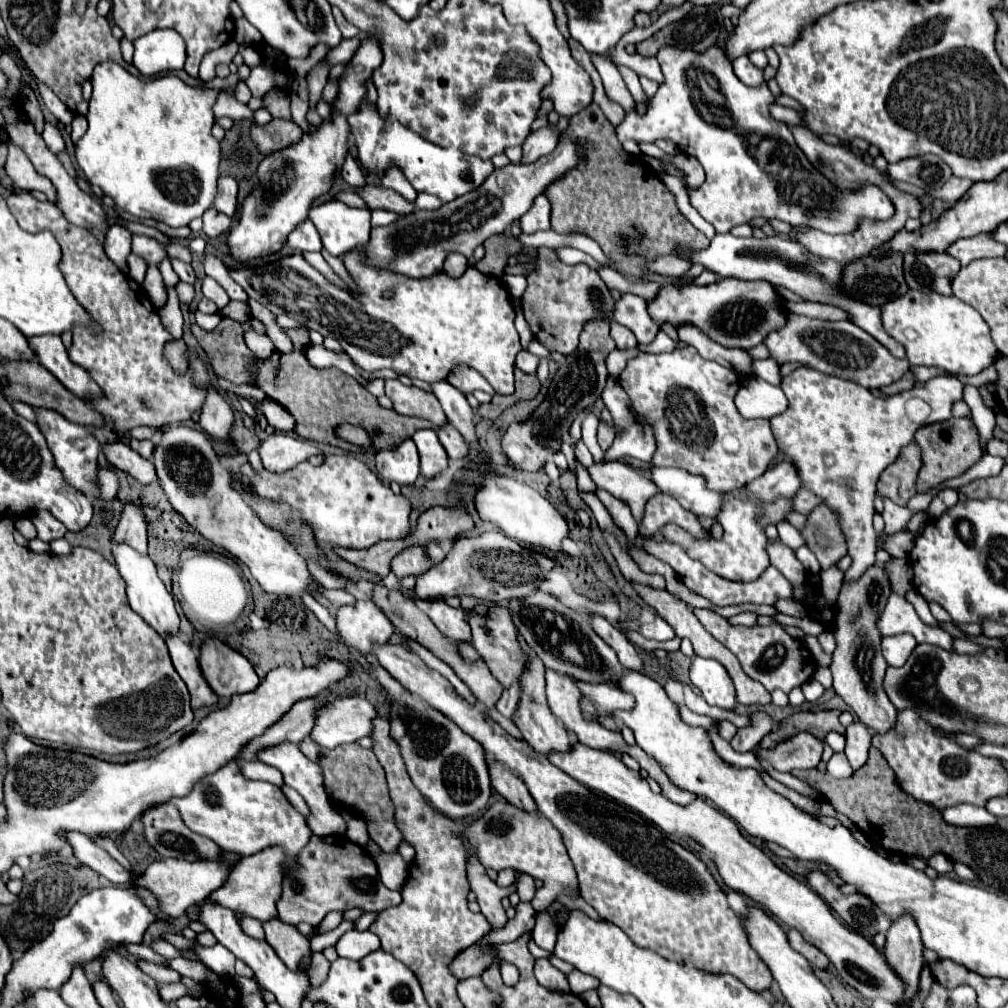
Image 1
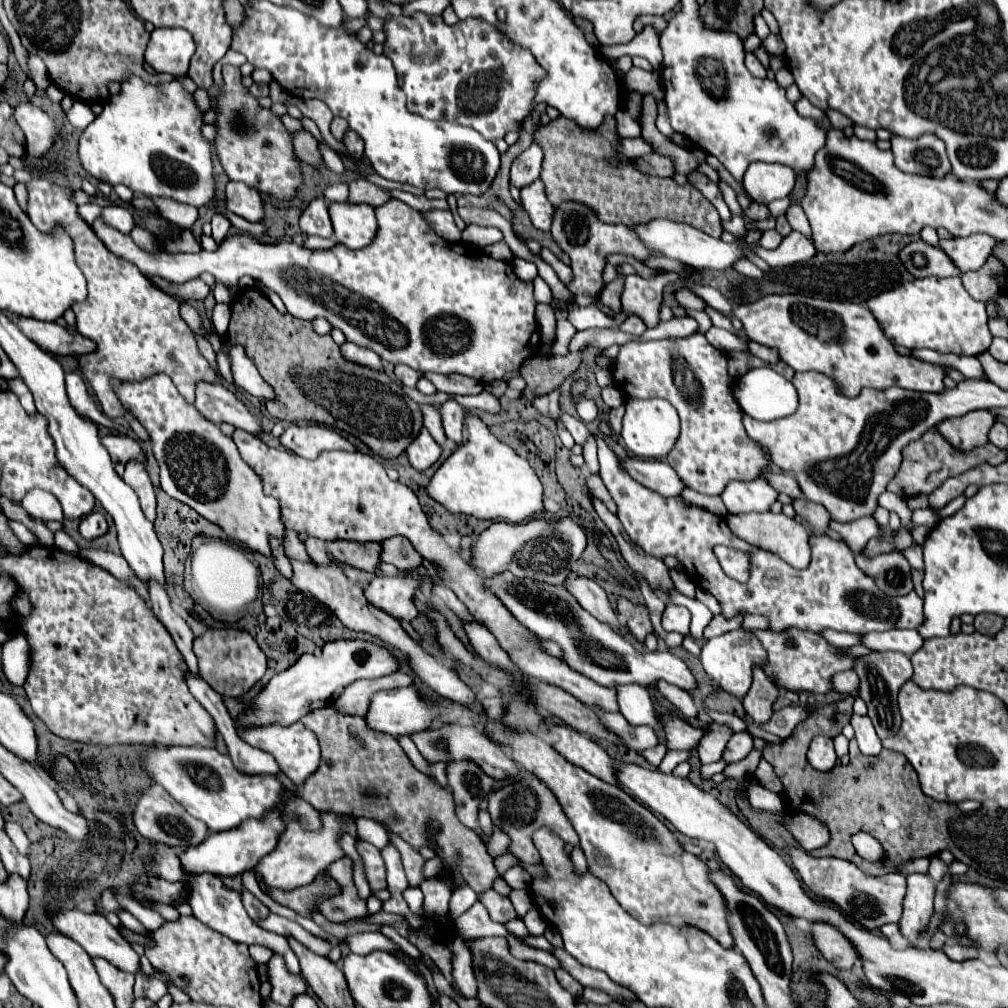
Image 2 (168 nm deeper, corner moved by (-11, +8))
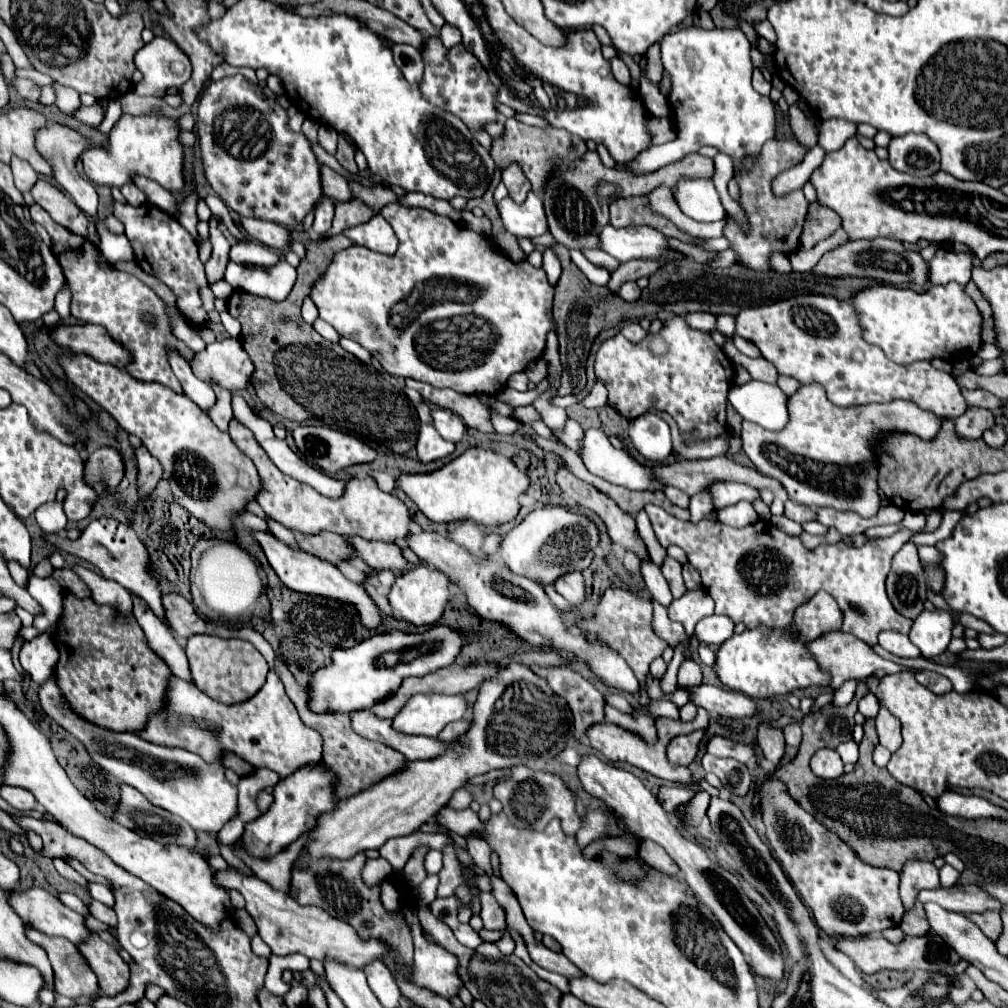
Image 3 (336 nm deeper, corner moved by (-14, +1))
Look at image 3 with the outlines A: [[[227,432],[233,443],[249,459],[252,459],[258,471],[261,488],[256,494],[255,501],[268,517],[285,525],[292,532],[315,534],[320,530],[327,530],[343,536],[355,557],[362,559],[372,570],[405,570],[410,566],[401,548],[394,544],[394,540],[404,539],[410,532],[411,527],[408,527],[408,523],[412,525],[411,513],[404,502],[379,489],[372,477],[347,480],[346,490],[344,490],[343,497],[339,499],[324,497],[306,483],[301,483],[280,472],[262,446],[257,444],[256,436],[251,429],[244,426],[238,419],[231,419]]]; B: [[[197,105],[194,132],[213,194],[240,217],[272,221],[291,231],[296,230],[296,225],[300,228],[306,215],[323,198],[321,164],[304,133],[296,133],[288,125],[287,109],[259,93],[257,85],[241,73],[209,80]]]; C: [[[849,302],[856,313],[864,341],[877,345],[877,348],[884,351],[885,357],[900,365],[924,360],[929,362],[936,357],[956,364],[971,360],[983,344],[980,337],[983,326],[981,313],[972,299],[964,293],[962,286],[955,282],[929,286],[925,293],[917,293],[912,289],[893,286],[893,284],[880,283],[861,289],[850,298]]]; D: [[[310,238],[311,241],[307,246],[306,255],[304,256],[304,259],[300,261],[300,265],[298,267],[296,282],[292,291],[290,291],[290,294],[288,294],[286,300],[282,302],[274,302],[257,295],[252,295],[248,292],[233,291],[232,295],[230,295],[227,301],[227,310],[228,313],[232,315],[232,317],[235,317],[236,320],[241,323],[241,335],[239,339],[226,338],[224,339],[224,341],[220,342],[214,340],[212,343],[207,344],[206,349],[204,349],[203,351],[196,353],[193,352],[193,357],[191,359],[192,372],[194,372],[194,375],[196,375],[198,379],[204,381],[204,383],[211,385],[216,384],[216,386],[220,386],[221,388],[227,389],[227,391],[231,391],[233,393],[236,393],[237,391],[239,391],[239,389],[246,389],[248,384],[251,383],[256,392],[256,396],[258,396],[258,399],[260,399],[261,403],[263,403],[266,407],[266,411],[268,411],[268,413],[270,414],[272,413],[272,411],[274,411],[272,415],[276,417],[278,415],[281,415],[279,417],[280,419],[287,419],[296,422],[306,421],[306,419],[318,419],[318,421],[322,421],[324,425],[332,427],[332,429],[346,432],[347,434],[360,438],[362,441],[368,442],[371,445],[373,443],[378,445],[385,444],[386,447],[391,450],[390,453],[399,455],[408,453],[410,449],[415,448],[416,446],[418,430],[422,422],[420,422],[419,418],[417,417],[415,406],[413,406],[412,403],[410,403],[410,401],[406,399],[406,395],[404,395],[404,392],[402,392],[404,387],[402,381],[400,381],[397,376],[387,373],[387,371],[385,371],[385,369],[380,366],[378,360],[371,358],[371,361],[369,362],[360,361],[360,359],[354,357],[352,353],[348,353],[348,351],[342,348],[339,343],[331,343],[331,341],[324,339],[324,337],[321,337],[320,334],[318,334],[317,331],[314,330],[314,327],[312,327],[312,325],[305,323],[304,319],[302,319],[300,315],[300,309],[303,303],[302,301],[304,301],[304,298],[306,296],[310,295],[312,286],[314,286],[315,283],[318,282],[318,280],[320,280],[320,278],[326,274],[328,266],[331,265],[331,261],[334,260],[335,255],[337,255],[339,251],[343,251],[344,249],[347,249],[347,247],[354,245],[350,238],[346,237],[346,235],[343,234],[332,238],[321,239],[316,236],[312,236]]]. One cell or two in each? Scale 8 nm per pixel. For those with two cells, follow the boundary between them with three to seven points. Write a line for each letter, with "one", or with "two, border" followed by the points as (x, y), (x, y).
A: two, border (344, 537), (355, 534), (367, 539), (393, 542)
B: one
C: one
D: two, border (240, 339), (241, 346), (251, 362), (252, 371), (249, 378), (251, 382)

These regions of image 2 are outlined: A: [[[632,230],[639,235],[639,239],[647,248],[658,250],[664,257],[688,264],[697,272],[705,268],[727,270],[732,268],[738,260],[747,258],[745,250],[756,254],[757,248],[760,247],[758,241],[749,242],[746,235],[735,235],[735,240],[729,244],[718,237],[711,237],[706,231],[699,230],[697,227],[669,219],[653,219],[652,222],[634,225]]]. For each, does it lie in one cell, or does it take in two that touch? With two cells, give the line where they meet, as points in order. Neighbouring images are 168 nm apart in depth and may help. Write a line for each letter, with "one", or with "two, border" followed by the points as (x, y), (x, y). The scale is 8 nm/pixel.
A: one

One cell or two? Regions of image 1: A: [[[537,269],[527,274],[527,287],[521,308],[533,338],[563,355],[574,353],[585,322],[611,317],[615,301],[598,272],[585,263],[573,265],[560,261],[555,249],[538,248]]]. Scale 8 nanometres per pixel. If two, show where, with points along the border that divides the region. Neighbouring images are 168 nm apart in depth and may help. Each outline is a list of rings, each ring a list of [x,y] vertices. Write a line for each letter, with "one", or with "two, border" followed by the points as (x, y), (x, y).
A: one

